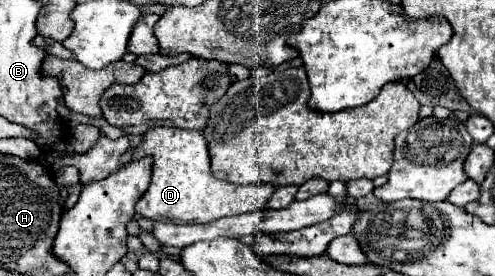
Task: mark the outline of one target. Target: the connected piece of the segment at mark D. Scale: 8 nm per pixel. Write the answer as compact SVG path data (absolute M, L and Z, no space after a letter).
M155 127L143 135L143 141L133 149L131 159L153 157L153 179L135 211L151 221L163 223L209 223L221 217L251 213L263 209L273 195L271 185L231 185L219 181L209 169L209 151L201 131Z

